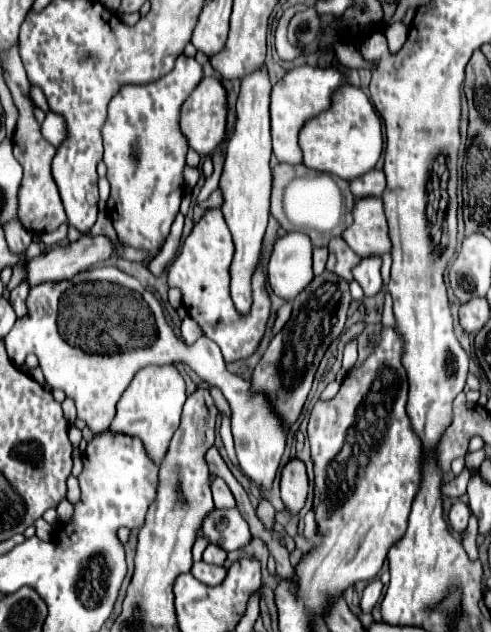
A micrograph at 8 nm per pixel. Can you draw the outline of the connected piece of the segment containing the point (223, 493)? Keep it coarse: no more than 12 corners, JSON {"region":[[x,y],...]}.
{"region":[[223,479],[211,483],[215,507],[235,507],[235,499]]}

